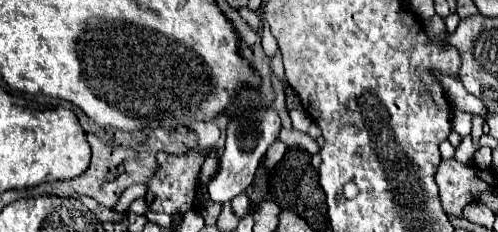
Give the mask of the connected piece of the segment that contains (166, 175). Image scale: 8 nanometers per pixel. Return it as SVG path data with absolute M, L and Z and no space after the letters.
M187 152L187 154L157 154L159 170L149 182L153 192L153 212L181 212L185 214L193 206L195 186L199 168L205 160L205 154Z

